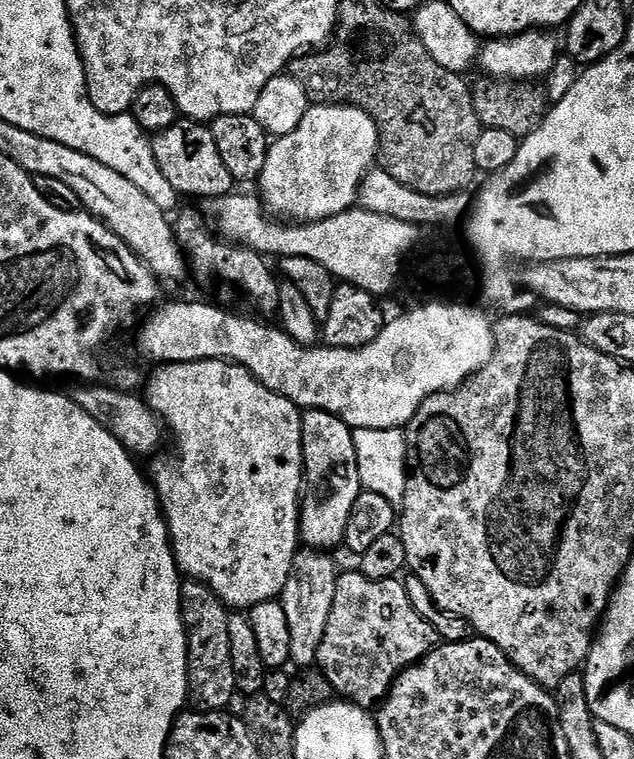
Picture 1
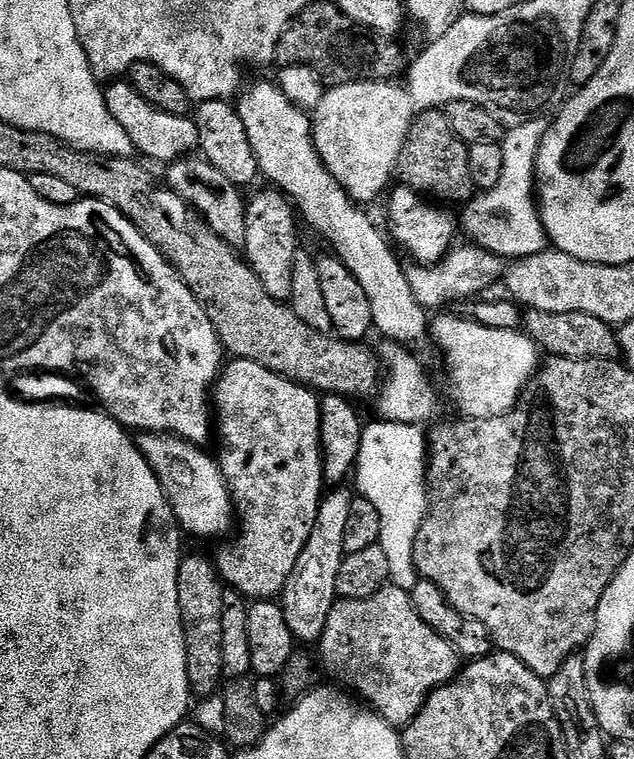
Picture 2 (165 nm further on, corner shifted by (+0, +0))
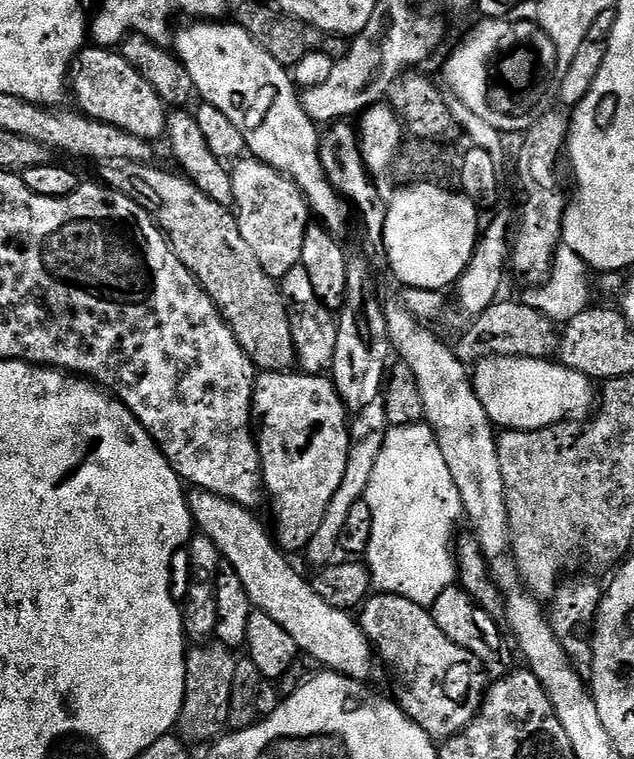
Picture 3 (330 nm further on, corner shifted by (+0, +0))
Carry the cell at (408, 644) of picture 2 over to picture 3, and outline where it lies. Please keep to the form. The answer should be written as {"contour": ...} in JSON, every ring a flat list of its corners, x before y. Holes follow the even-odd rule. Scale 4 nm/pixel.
{"contour":[[372,594,359,609,358,623,375,655,379,659,381,656,404,683,405,692,398,696,398,703,424,733,432,737,433,741,443,742,470,726,470,722,480,713,480,707,484,704,484,694,490,687,490,677,482,662,478,662,478,658,470,654,470,650,462,650,462,646,450,642,450,638,446,638,446,634,438,630,438,622,434,622,431,611,425,605,410,602,410,598,394,594]]}

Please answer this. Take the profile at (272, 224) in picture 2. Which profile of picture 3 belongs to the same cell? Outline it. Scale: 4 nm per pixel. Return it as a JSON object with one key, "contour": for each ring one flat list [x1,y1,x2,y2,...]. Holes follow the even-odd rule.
{"contour":[[241,158,231,165,232,185,234,186,234,208,238,230,242,230,242,238,249,244,250,250,258,257,262,270,270,274,274,281,281,281,290,270,300,267,302,258,302,242,306,238,306,230,310,223,308,200,298,190,298,186,288,176,284,176,274,166,255,158]]}

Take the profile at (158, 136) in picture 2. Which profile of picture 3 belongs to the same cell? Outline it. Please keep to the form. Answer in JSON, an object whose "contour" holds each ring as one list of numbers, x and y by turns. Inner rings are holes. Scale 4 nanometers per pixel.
{"contour":[[99,46,85,47,77,55,70,69,70,92,73,97,76,95,76,100,80,103,77,104,79,111,92,120,101,120,110,126,118,126,118,130,126,130,126,134,134,134,149,142,156,142,159,136,161,139,167,133,169,109,163,98,138,70,130,66,119,51]]}

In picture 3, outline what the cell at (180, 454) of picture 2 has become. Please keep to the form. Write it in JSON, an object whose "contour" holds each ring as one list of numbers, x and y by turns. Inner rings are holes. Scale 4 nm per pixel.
{"contour":[[199,490,187,493,188,508,192,511,192,523,205,536,218,546,223,563,234,566,238,578,242,578,242,586,246,586,246,594,250,594,250,602,253,609,262,614,270,614,290,638,294,638,297,649,305,656,318,658,318,662,325,669,351,676,354,680,367,681,372,672,372,660,374,661,374,649,368,643,367,636,360,629,359,623,349,613,342,610,334,610,327,602,322,602,318,594,314,594,309,577,292,569,292,564,287,555,278,547,275,539,264,529,262,521,258,520,256,514,240,504,234,504,222,498,218,494,210,494]]}

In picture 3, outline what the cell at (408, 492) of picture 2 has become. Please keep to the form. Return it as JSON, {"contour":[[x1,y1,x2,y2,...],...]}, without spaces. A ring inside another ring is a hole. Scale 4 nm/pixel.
{"contour":[[427,422,389,427,382,454,378,454,378,462,374,465,374,474,370,474,364,500,370,506,370,514,374,514,374,534,370,534,366,553,373,589,380,594,394,594,410,598,410,602,432,605,442,590,453,587,458,580,452,535,456,532,456,523,464,516,464,507,458,486,454,486,454,478,450,478,446,458,442,458,442,450,438,450,436,433]]}

